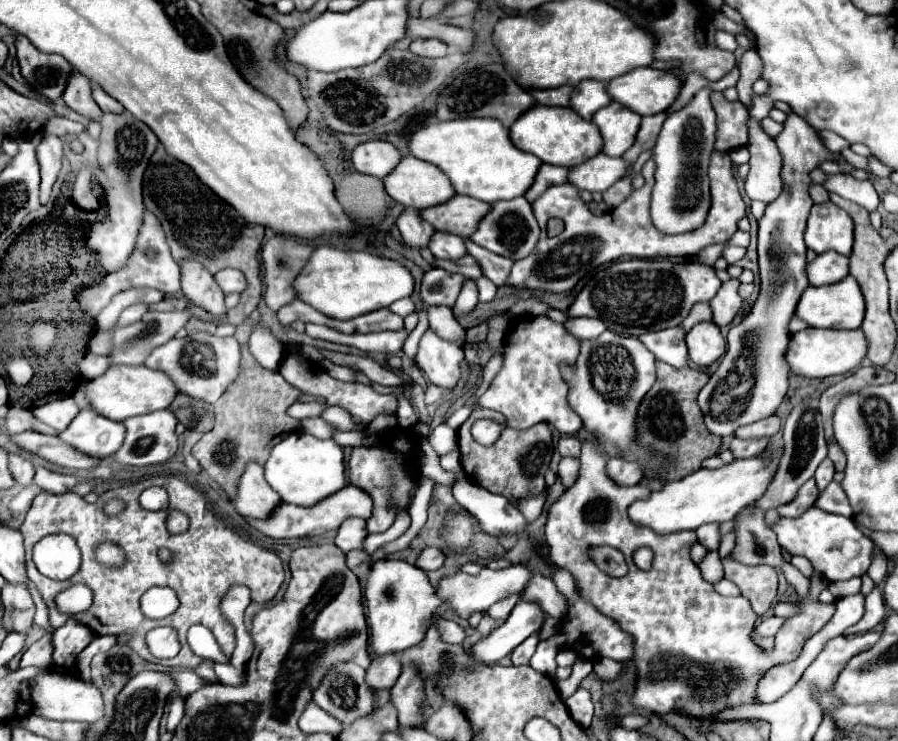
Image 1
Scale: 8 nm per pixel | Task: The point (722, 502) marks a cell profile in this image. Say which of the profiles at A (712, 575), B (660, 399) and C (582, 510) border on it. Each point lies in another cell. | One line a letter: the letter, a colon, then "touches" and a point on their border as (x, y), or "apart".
A: apart
B: touches (683, 476)
C: touches (650, 528)

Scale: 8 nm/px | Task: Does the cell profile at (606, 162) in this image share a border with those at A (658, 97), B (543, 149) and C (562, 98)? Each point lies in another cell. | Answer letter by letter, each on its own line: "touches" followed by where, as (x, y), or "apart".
A: apart
B: touches (585, 160)
C: apart

